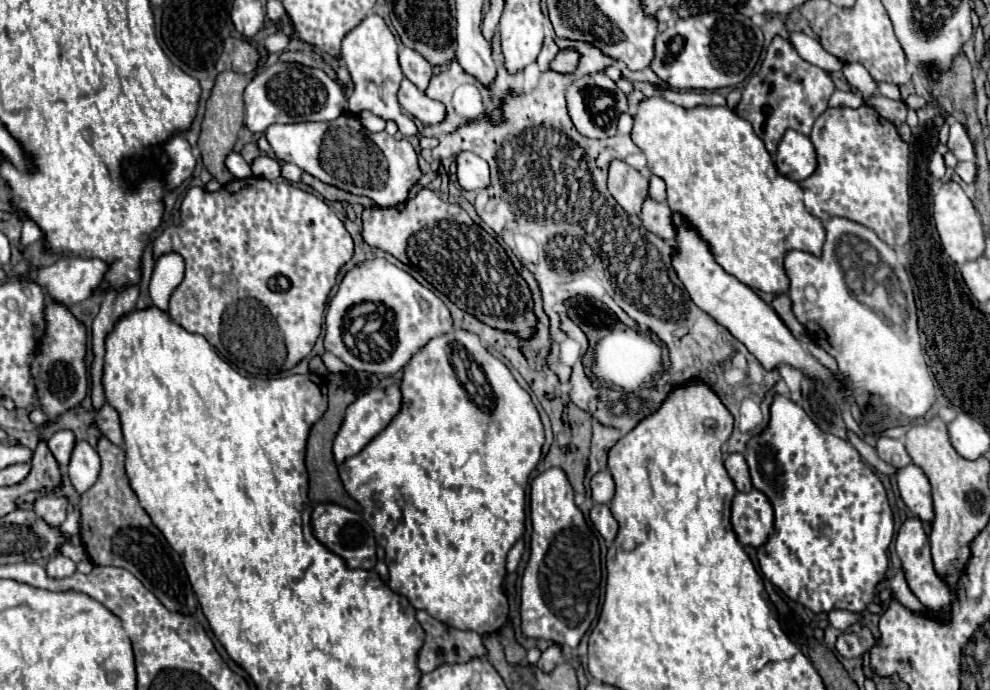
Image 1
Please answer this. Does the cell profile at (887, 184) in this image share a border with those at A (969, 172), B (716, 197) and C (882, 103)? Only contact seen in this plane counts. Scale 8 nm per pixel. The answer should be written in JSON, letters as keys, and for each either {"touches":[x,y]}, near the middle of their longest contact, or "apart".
{"A":"apart","B":{"touches":[805,207]},"C":{"touches":[880,114]}}

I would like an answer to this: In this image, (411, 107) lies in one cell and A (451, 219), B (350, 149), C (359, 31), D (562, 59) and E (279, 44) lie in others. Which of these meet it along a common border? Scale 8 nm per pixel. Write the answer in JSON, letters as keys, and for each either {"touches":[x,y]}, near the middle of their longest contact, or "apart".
{"A":"apart","B":"apart","C":{"touches":[400,104]},"D":"apart","E":"apart"}

